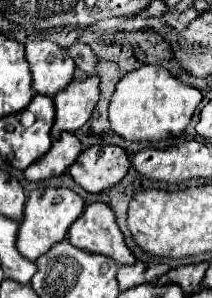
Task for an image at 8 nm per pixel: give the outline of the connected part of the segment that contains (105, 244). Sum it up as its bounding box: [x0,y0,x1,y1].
[67,202,135,266]

